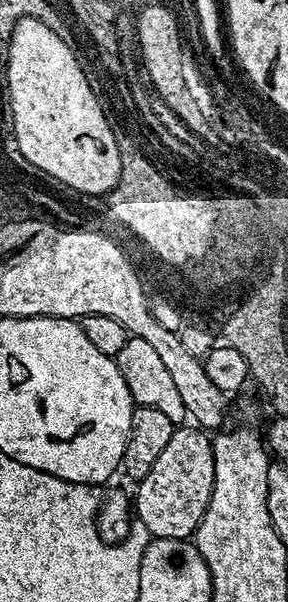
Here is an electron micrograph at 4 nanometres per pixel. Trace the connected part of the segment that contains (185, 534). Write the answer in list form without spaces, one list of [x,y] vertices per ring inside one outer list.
[[[176,426],[173,437],[169,437],[169,445],[165,445],[146,477],[138,480],[136,487],[139,488],[133,492],[133,511],[138,522],[143,523],[147,532],[157,539],[190,540],[199,528],[213,493],[212,436],[198,426],[187,426]]]

